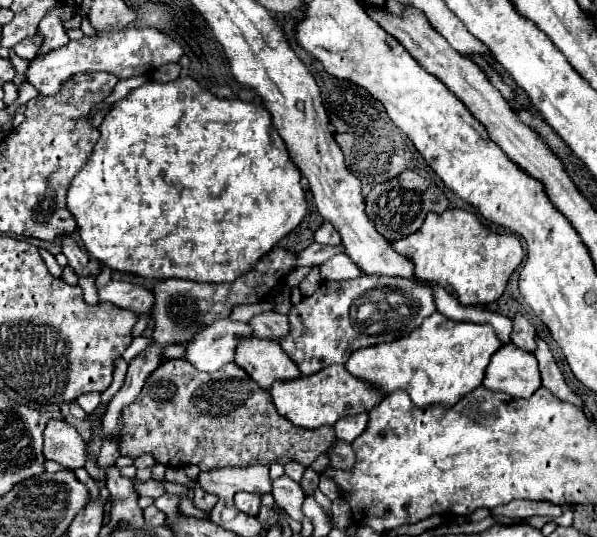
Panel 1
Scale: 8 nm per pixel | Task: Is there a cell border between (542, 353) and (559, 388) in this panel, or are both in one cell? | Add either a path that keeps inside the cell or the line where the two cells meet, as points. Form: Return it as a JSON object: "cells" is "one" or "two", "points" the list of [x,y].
{"cells":"one","points":[[546,373]]}

